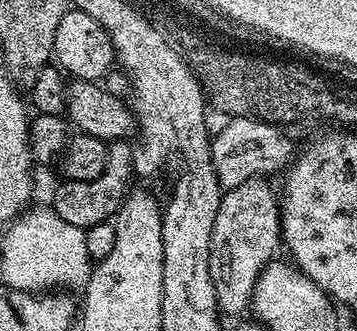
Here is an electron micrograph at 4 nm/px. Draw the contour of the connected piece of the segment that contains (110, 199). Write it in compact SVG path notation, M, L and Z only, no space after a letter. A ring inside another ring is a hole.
M127 139L113 140L108 144L108 153L106 154L106 168L98 178L90 178L86 182L77 180L61 179L60 185L56 188L50 200L50 207L65 222L70 222L70 226L78 226L82 230L90 226L107 224L116 215L116 211L122 206L122 202L128 196L130 185L134 180L132 170L132 150L133 145Z

